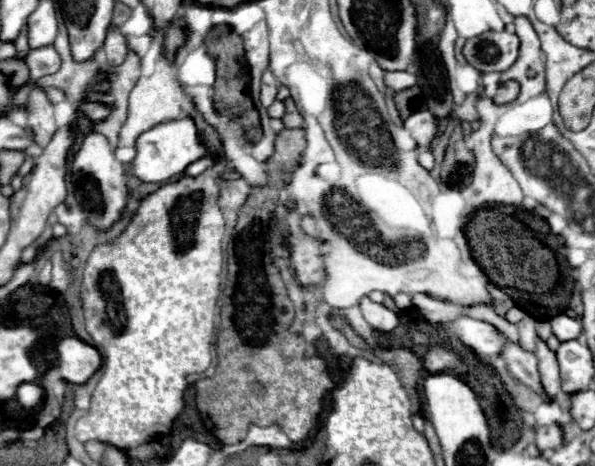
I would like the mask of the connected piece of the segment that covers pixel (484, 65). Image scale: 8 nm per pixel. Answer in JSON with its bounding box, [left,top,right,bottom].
[463,30,519,72]

